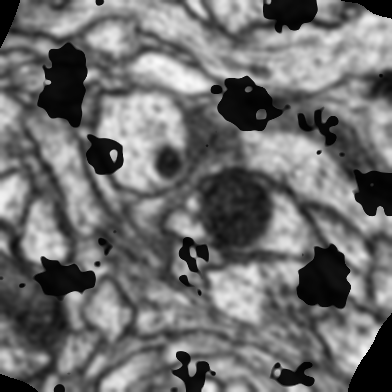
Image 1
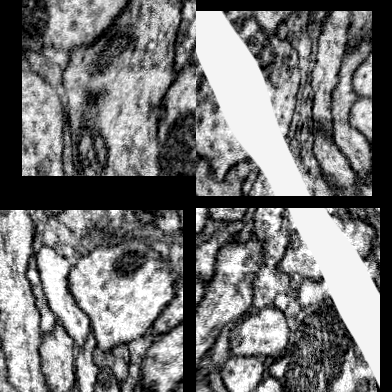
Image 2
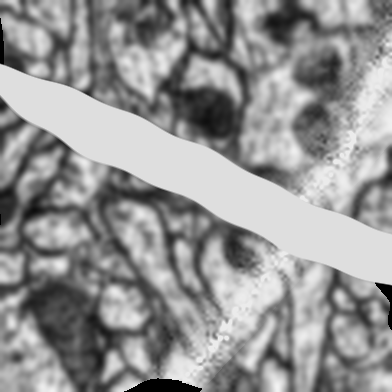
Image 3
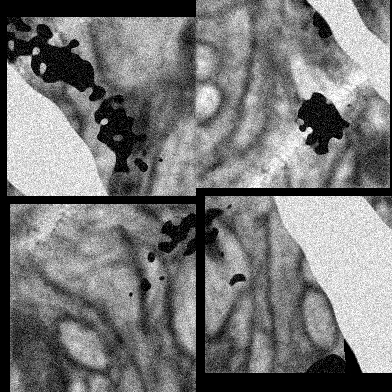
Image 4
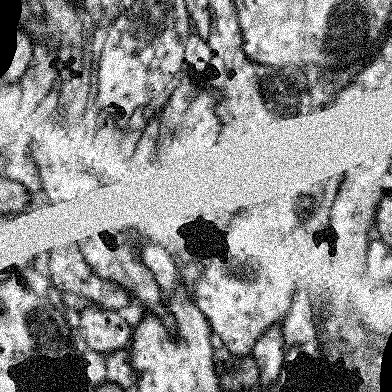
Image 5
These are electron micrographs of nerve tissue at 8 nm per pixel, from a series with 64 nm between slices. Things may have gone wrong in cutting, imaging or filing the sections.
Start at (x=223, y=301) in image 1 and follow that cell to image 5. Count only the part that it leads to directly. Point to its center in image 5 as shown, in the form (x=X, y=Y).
(x=162, y=17)

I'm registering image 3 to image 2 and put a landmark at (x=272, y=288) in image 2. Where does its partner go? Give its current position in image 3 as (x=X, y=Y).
(x=113, y=259)

